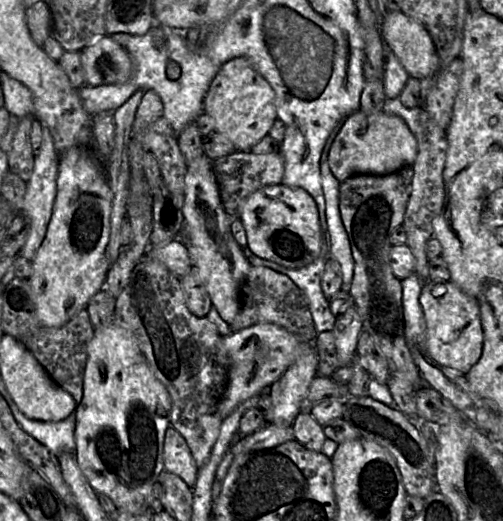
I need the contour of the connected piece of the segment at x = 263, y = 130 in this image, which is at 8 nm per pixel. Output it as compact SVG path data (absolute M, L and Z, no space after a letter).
M244 57L233 58L224 63L212 80L203 99L202 113L209 115L215 123L215 130L228 137L237 151L250 150L269 133L277 118L275 93L267 80L253 64Z

